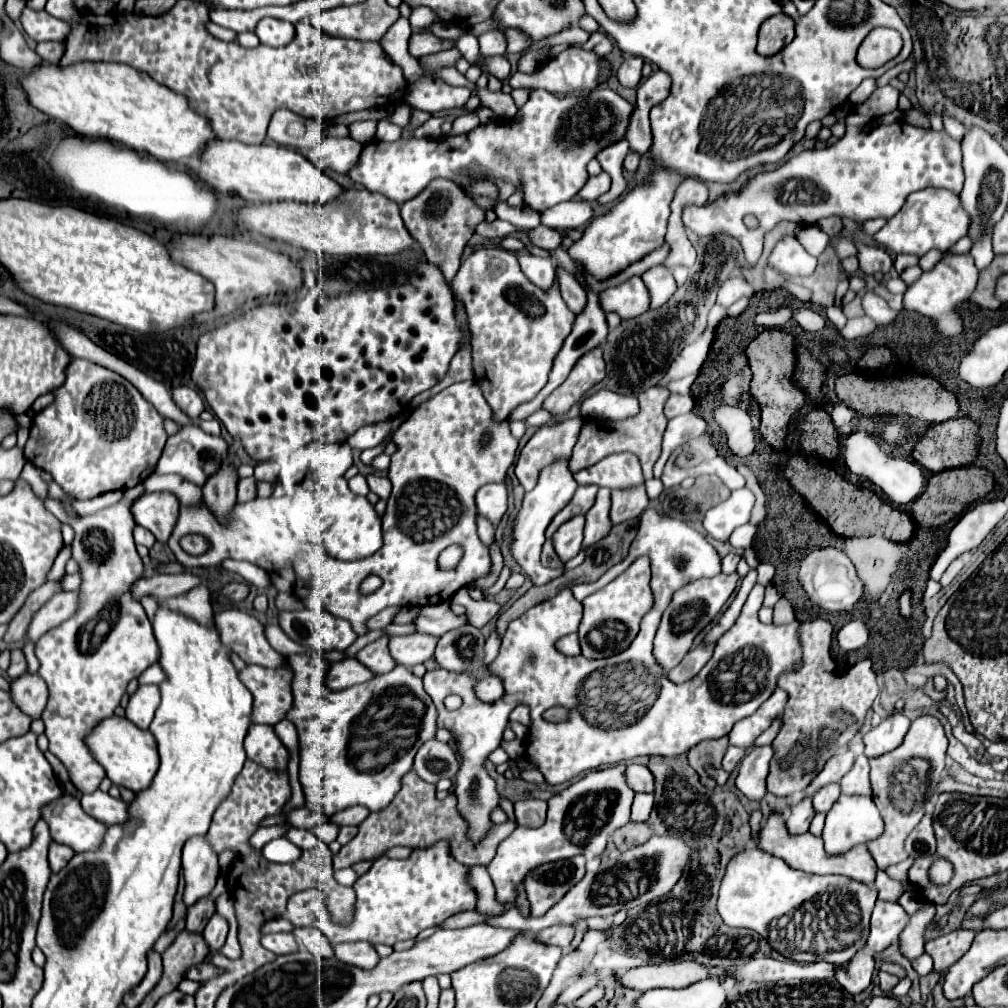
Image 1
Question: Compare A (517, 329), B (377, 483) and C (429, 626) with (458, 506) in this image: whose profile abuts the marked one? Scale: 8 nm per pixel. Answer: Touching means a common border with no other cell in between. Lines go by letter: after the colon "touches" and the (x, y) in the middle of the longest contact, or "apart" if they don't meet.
A: touches (488, 403)
B: touches (391, 487)
C: touches (435, 603)

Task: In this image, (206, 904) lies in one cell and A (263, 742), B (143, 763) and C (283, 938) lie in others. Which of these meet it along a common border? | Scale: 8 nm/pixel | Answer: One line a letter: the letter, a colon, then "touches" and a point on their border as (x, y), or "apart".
A: apart
B: apart
C: apart

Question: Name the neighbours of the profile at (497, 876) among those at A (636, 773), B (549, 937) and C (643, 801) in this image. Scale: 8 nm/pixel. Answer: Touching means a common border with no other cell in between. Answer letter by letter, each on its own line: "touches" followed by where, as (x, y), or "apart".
A: touches (627, 780)
B: apart
C: touches (631, 806)

